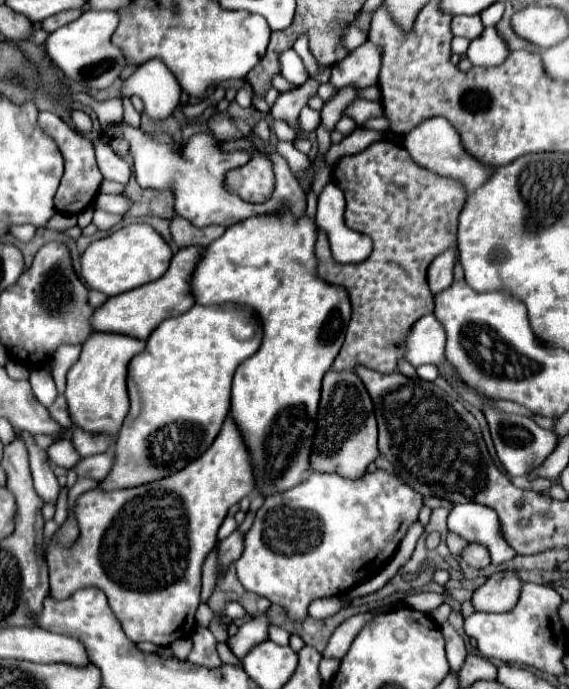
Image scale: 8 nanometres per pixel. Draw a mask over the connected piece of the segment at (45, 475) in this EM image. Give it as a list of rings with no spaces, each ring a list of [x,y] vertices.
[[[16,432],[28,446],[28,452],[30,452],[30,470],[32,470],[32,478],[34,478],[34,488],[36,492],[40,494],[42,502],[44,504],[56,504],[58,496],[60,496],[60,490],[62,486],[58,484],[56,476],[52,474],[50,466],[48,466],[48,458],[46,458],[46,452],[44,450],[38,450],[34,446],[34,440],[30,434],[26,432]]]

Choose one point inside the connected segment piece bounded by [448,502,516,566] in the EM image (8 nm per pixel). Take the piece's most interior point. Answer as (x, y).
(475, 523)

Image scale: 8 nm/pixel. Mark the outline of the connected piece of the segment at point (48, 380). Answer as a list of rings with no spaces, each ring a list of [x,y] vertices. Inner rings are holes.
[[[34,370],[30,374],[30,384],[32,384],[32,392],[34,396],[44,404],[44,406],[50,406],[56,398],[56,386],[54,386],[54,380],[48,372],[44,370]]]

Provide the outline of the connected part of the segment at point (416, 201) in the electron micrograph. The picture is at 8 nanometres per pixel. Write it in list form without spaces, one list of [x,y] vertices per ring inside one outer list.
[[[374,142],[358,154],[340,158],[332,172],[332,178],[346,196],[346,226],[370,236],[374,242],[374,250],[364,262],[343,265],[334,260],[326,233],[322,230],[318,233],[315,244],[318,275],[328,284],[345,288],[352,300],[352,320],[348,324],[342,350],[336,356],[332,368],[352,370],[354,366],[364,364],[378,372],[394,372],[396,362],[404,358],[404,350],[398,346],[408,334],[408,326],[434,310],[434,296],[426,282],[426,270],[438,254],[456,246],[458,214],[464,206],[466,190],[464,184],[454,178],[444,178],[432,174],[426,168],[420,168],[406,150],[400,150],[400,146],[388,142]]]

